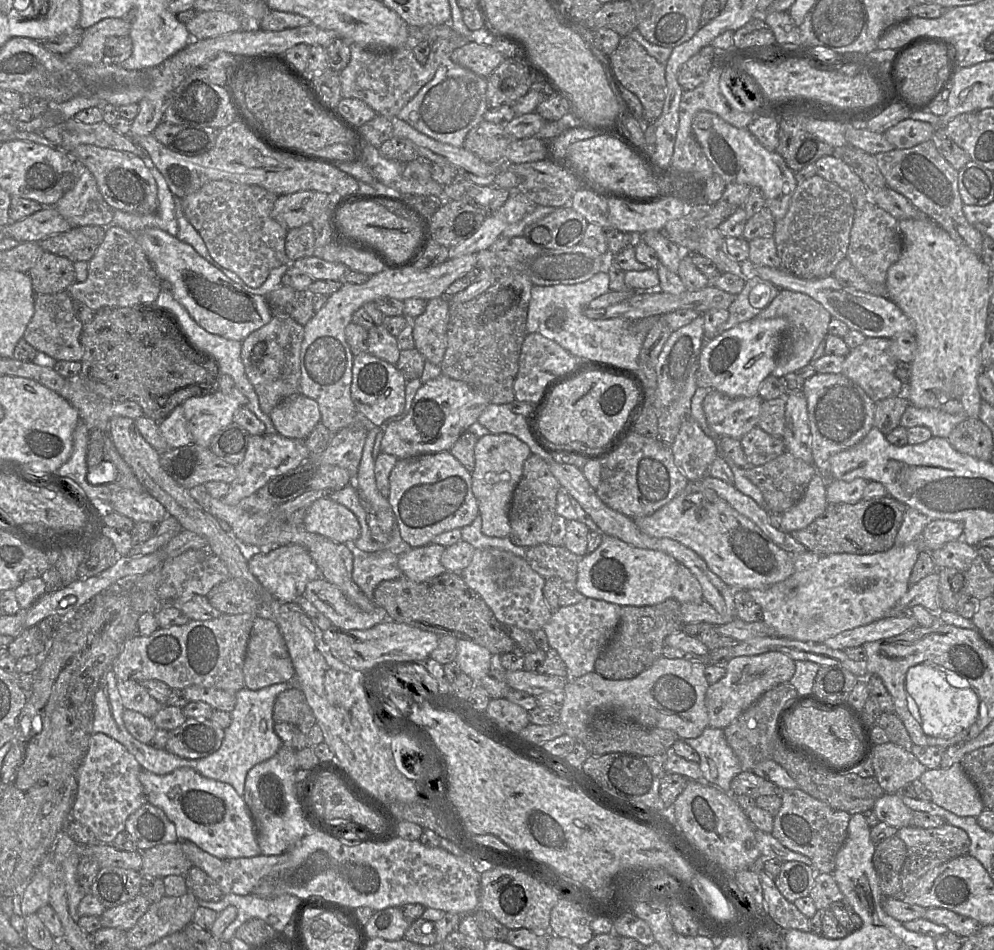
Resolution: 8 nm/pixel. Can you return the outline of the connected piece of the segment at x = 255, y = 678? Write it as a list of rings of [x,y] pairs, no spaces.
[[[264,613],[255,617],[247,643],[243,675],[245,687],[251,690],[259,690],[283,682],[294,683],[294,667],[285,641],[277,624]]]

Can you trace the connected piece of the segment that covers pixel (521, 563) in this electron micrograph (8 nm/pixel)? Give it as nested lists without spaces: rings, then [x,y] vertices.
[[[475,549],[470,564],[460,572],[465,583],[478,593],[502,625],[533,632],[543,629],[551,617],[543,588],[545,579],[524,558],[496,549]]]

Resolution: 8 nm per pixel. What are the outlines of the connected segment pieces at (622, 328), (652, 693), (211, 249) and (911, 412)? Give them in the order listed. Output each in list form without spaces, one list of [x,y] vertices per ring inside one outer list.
[[[600,271],[589,280],[577,284],[533,286],[527,317],[527,334],[540,333],[554,340],[572,355],[599,362],[611,368],[638,369],[638,359],[649,330],[658,316],[647,319],[610,318],[595,320],[583,314],[587,305],[607,293],[610,278]]]
[[[661,656],[649,668],[630,679],[606,679],[595,671],[589,672],[572,681],[567,681],[564,687],[564,701],[559,711],[559,723],[563,726],[566,735],[577,739],[595,715],[620,715],[646,728],[672,730],[680,739],[697,738],[709,726],[705,695],[710,684],[705,678],[705,667],[706,665],[702,662]]]
[[[215,180],[204,184],[198,191],[181,199],[185,218],[198,232],[210,256],[222,267],[236,273],[248,286],[261,286],[270,272],[282,265],[290,265],[286,255],[285,239],[287,229],[271,217],[271,211],[278,195],[257,185]]]
[[[909,405],[901,416],[900,426],[907,429],[927,427],[934,437],[948,440],[952,430],[966,419],[966,414],[949,414],[936,408],[917,408]]]

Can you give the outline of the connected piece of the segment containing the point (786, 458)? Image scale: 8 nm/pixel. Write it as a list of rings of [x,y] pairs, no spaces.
[[[787,451],[766,464],[745,468],[746,477],[759,488],[764,498],[764,507],[772,514],[782,514],[793,507],[803,497],[816,473],[813,463],[796,458]]]

